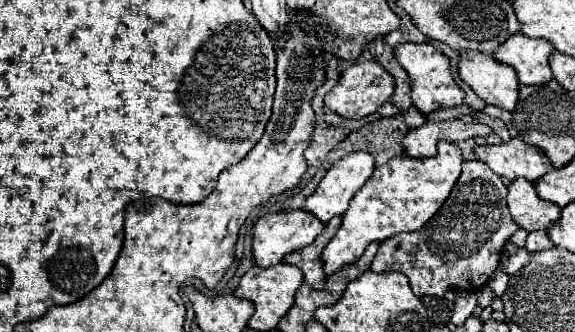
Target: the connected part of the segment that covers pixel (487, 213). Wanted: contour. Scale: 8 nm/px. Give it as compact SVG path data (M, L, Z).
M480 160L464 162L458 182L434 218L414 234L396 234L384 240L370 266L372 272L402 272L418 298L442 298L446 290L480 290L498 268L504 244L518 230L504 198L506 186L500 176Z

